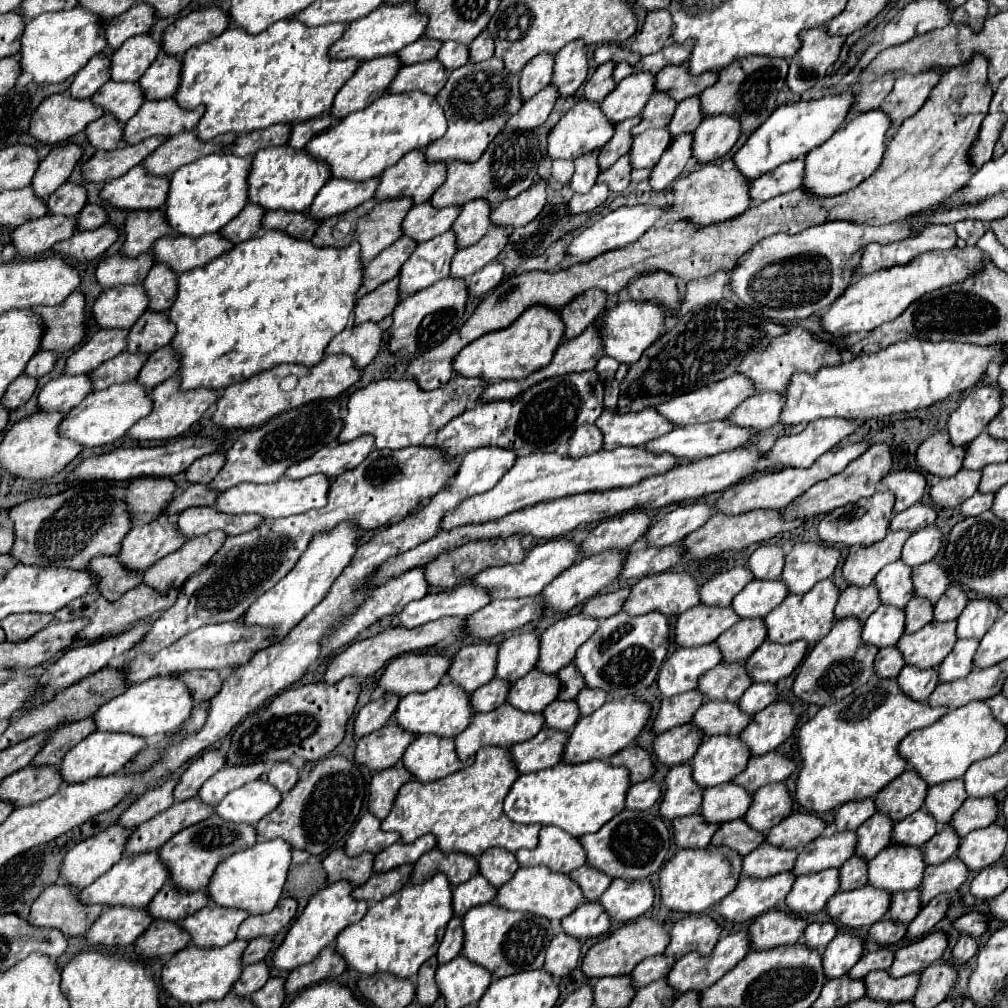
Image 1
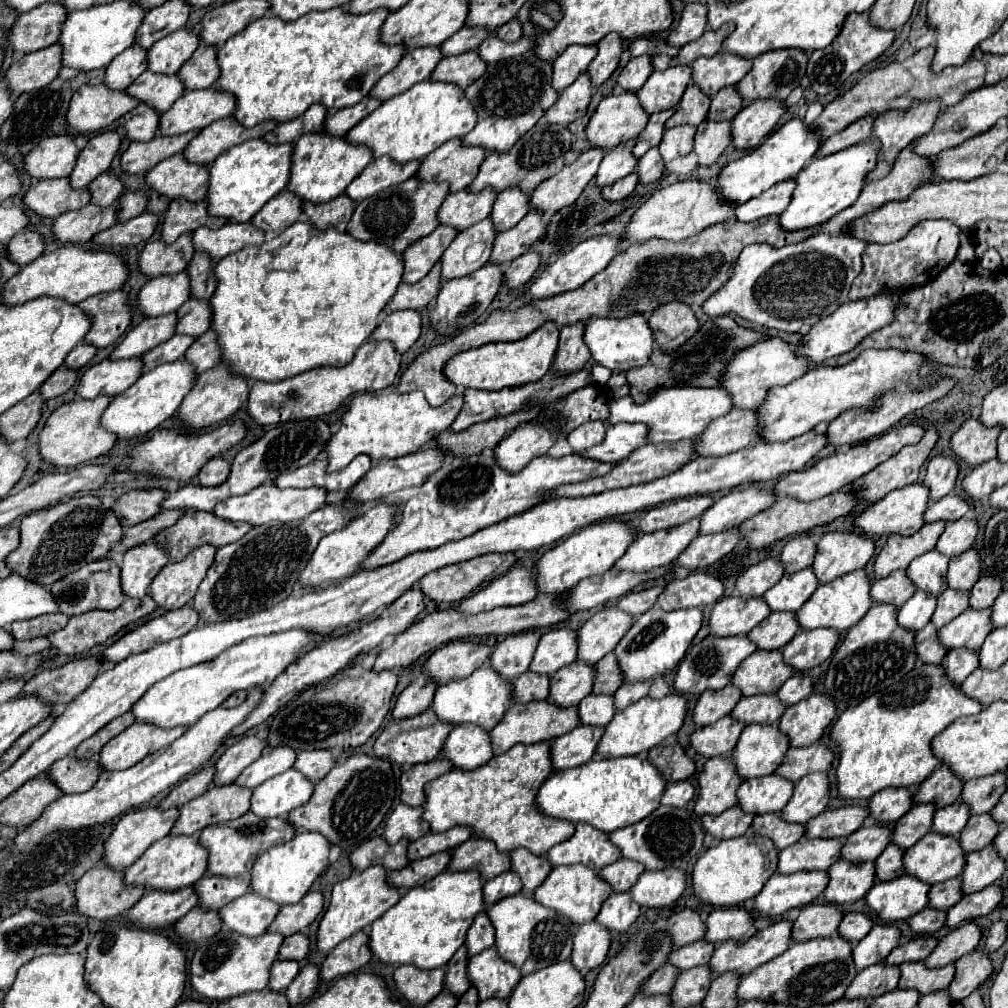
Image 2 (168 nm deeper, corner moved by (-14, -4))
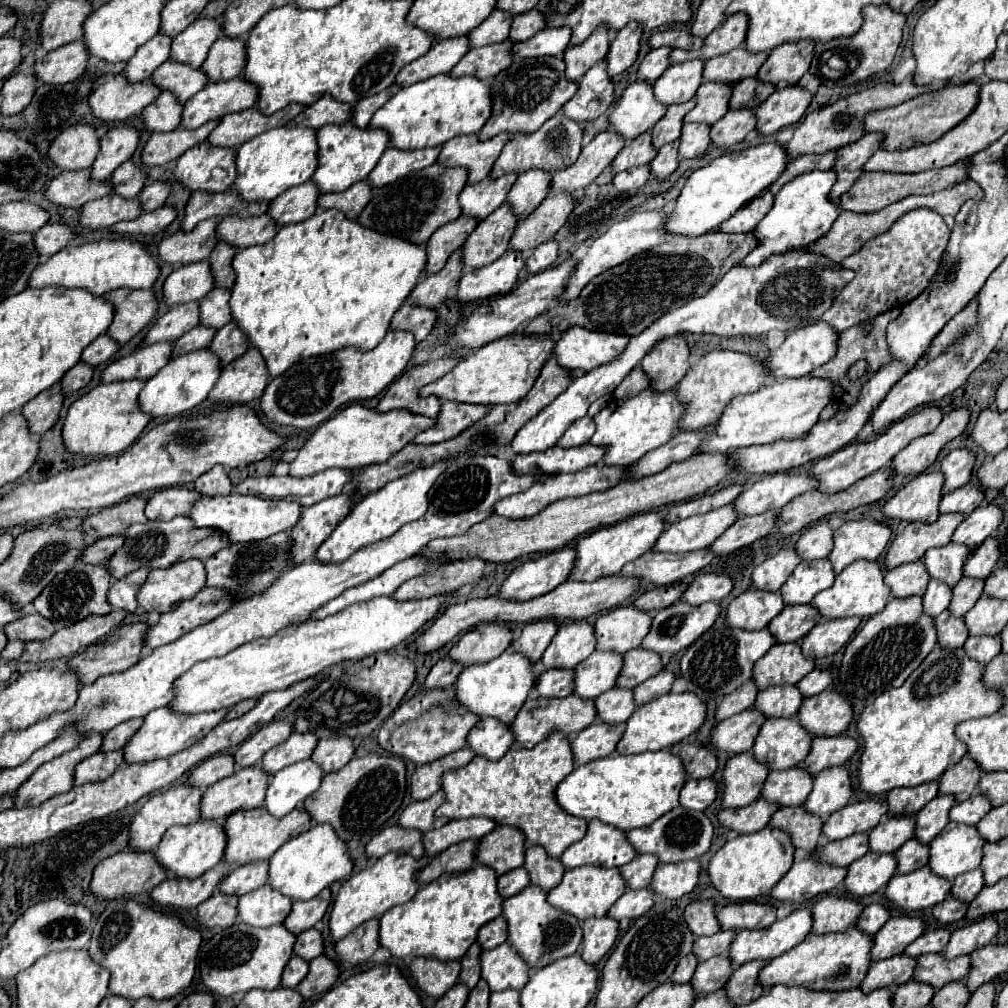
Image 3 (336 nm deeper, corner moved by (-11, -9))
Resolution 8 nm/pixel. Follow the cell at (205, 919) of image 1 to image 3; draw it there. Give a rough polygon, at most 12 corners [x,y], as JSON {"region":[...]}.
{"region":[[264,885],[240,897],[238,921],[282,923],[292,899]]}

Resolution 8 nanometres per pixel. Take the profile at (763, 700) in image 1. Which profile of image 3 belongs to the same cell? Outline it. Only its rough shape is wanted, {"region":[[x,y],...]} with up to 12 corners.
{"region":[[814,669],[798,683],[804,697],[822,693],[832,683],[828,669]]}

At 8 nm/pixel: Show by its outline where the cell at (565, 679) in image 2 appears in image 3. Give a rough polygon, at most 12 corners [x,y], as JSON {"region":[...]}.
{"region":[[594,651],[576,667],[574,693],[594,699],[616,685],[622,653]]}

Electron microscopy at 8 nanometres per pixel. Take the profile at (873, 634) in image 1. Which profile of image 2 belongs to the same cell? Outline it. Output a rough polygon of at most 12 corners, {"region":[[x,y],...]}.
{"region":[[919,590],[899,608],[897,626],[923,630],[935,596]]}

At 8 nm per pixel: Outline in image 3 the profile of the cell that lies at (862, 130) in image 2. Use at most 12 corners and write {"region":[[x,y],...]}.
{"region":[[836,151],[824,155],[802,155],[788,163],[788,171],[772,185],[778,193],[796,175],[830,169]]}

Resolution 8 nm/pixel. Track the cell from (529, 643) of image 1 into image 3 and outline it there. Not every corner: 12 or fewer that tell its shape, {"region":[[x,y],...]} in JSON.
{"region":[[562,625],[540,659],[574,669],[596,649],[594,625]]}

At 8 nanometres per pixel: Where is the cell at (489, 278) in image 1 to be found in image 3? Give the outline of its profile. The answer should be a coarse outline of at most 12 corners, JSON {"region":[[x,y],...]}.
{"region":[[554,239],[528,255],[530,273],[552,267],[558,259]]}

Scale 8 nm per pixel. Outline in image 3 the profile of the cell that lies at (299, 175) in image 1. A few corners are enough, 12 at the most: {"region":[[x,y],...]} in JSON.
{"region":[[352,121],[318,129],[322,193],[344,191],[376,167],[390,139]]}

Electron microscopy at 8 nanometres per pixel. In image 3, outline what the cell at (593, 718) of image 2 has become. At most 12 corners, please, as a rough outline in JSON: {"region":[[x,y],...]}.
{"region":[[632,689],[594,699],[604,723],[624,723],[636,709]]}

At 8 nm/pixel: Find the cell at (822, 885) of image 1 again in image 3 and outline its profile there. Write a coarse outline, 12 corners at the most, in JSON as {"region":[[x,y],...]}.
{"region":[[866,853],[848,867],[852,897],[876,893],[896,873],[892,853]]}

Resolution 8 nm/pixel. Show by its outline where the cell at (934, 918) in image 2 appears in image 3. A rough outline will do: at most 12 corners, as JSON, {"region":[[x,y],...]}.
{"region":[[948,897],[932,913],[940,923],[964,919],[968,901]]}

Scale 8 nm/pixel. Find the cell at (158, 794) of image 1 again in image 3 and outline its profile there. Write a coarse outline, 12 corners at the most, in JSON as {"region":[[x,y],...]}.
{"region":[[232,753],[202,761],[190,775],[200,789],[234,773]]}

